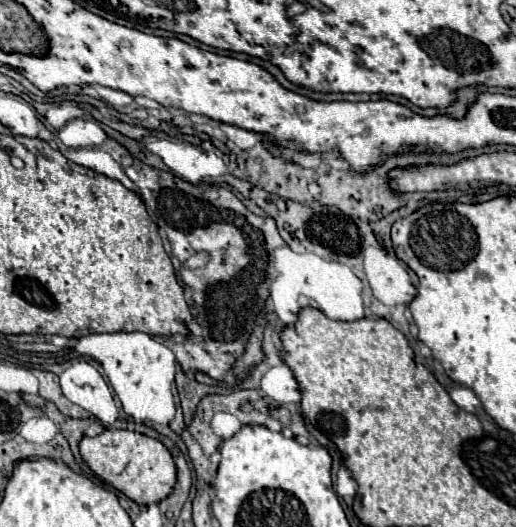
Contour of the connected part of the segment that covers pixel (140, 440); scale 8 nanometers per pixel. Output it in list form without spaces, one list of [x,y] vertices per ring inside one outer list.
[[[104,429],[96,437],[82,437],[80,455],[86,465],[106,483],[122,491],[136,503],[160,503],[172,493],[176,483],[176,465],[172,461],[170,451],[158,441],[142,433],[120,431],[120,429]]]

